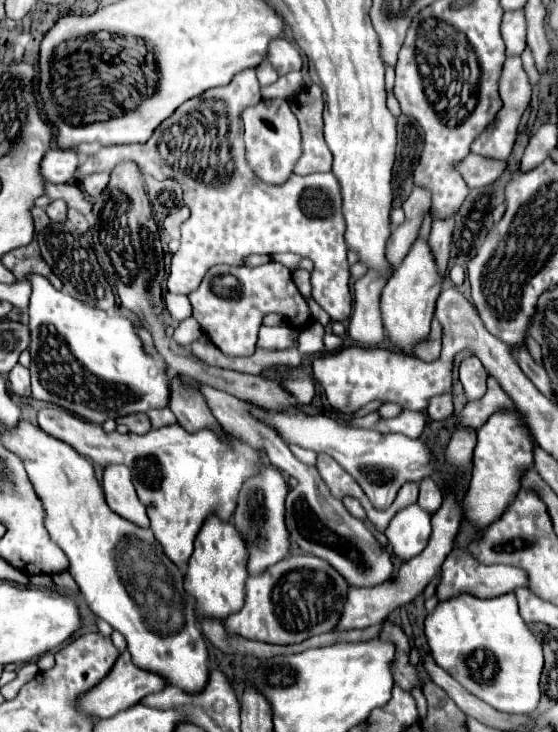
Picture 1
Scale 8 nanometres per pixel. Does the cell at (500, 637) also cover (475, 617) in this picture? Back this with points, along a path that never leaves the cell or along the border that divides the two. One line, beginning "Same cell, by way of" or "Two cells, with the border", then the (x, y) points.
Same cell, by way of (486, 627)

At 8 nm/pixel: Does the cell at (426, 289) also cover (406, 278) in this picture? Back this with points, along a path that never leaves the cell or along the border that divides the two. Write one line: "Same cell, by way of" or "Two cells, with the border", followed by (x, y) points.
Same cell, by way of (414, 297)

